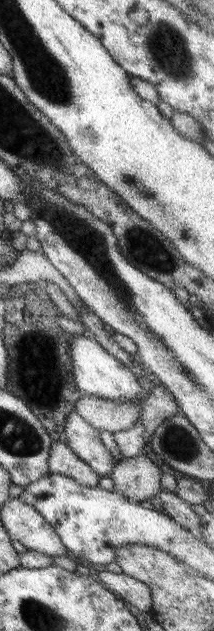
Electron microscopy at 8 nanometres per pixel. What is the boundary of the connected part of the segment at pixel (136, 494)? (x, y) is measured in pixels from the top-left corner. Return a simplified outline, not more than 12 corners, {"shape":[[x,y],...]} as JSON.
{"shape":[[146,455],[113,467],[114,490],[131,502],[161,491],[162,471]]}

